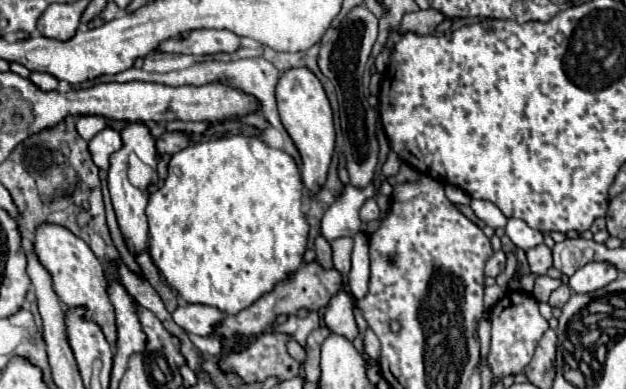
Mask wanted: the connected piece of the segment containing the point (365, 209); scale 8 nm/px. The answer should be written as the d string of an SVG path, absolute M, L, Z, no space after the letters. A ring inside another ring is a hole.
M375 199L365 201L365 205L361 207L359 215L361 215L361 221L363 221L363 223L369 223L369 221L377 219L377 217L379 217L379 207L377 207L377 201L375 201Z

